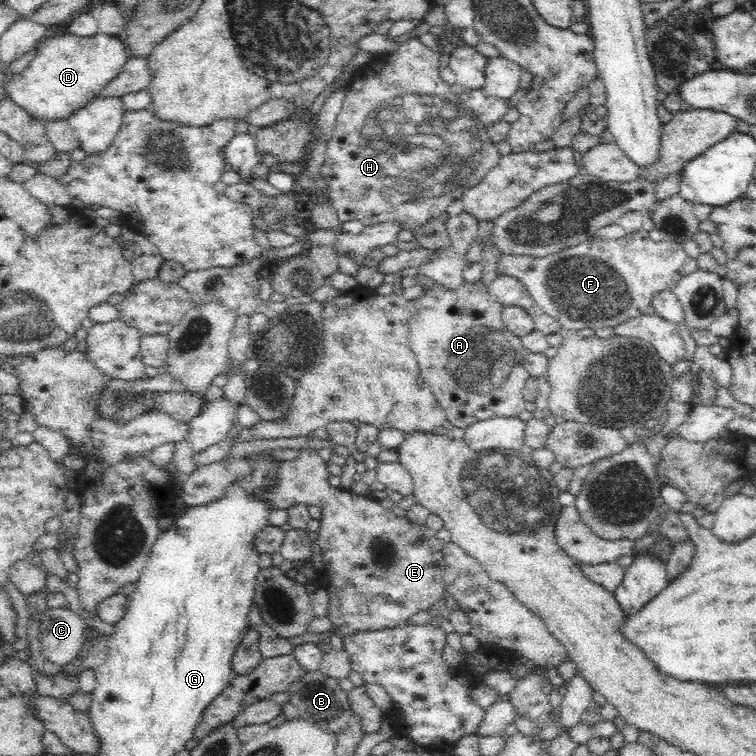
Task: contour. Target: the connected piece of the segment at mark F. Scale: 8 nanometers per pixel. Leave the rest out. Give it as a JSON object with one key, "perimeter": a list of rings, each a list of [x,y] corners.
{"perimeter":[[[644,229],[627,233],[620,240],[585,238],[581,243],[544,258],[500,255],[495,272],[513,276],[524,283],[534,302],[562,329],[610,328],[642,314],[654,294],[672,291],[684,276],[697,271],[696,259],[690,258],[682,243],[655,242]]]}

